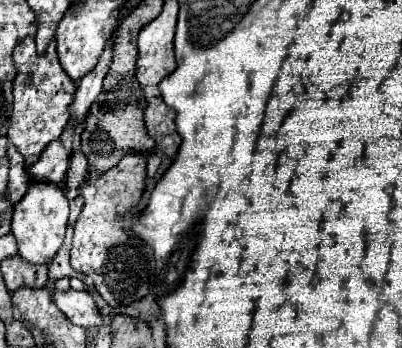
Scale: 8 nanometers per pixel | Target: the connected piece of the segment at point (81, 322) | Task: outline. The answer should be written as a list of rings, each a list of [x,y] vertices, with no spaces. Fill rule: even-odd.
[[[66,290],[66,292],[54,292],[54,300],[56,306],[68,316],[68,320],[72,320],[74,324],[92,330],[104,324],[102,316],[98,314],[98,308],[94,304],[94,298],[88,290],[76,292],[76,290]]]

